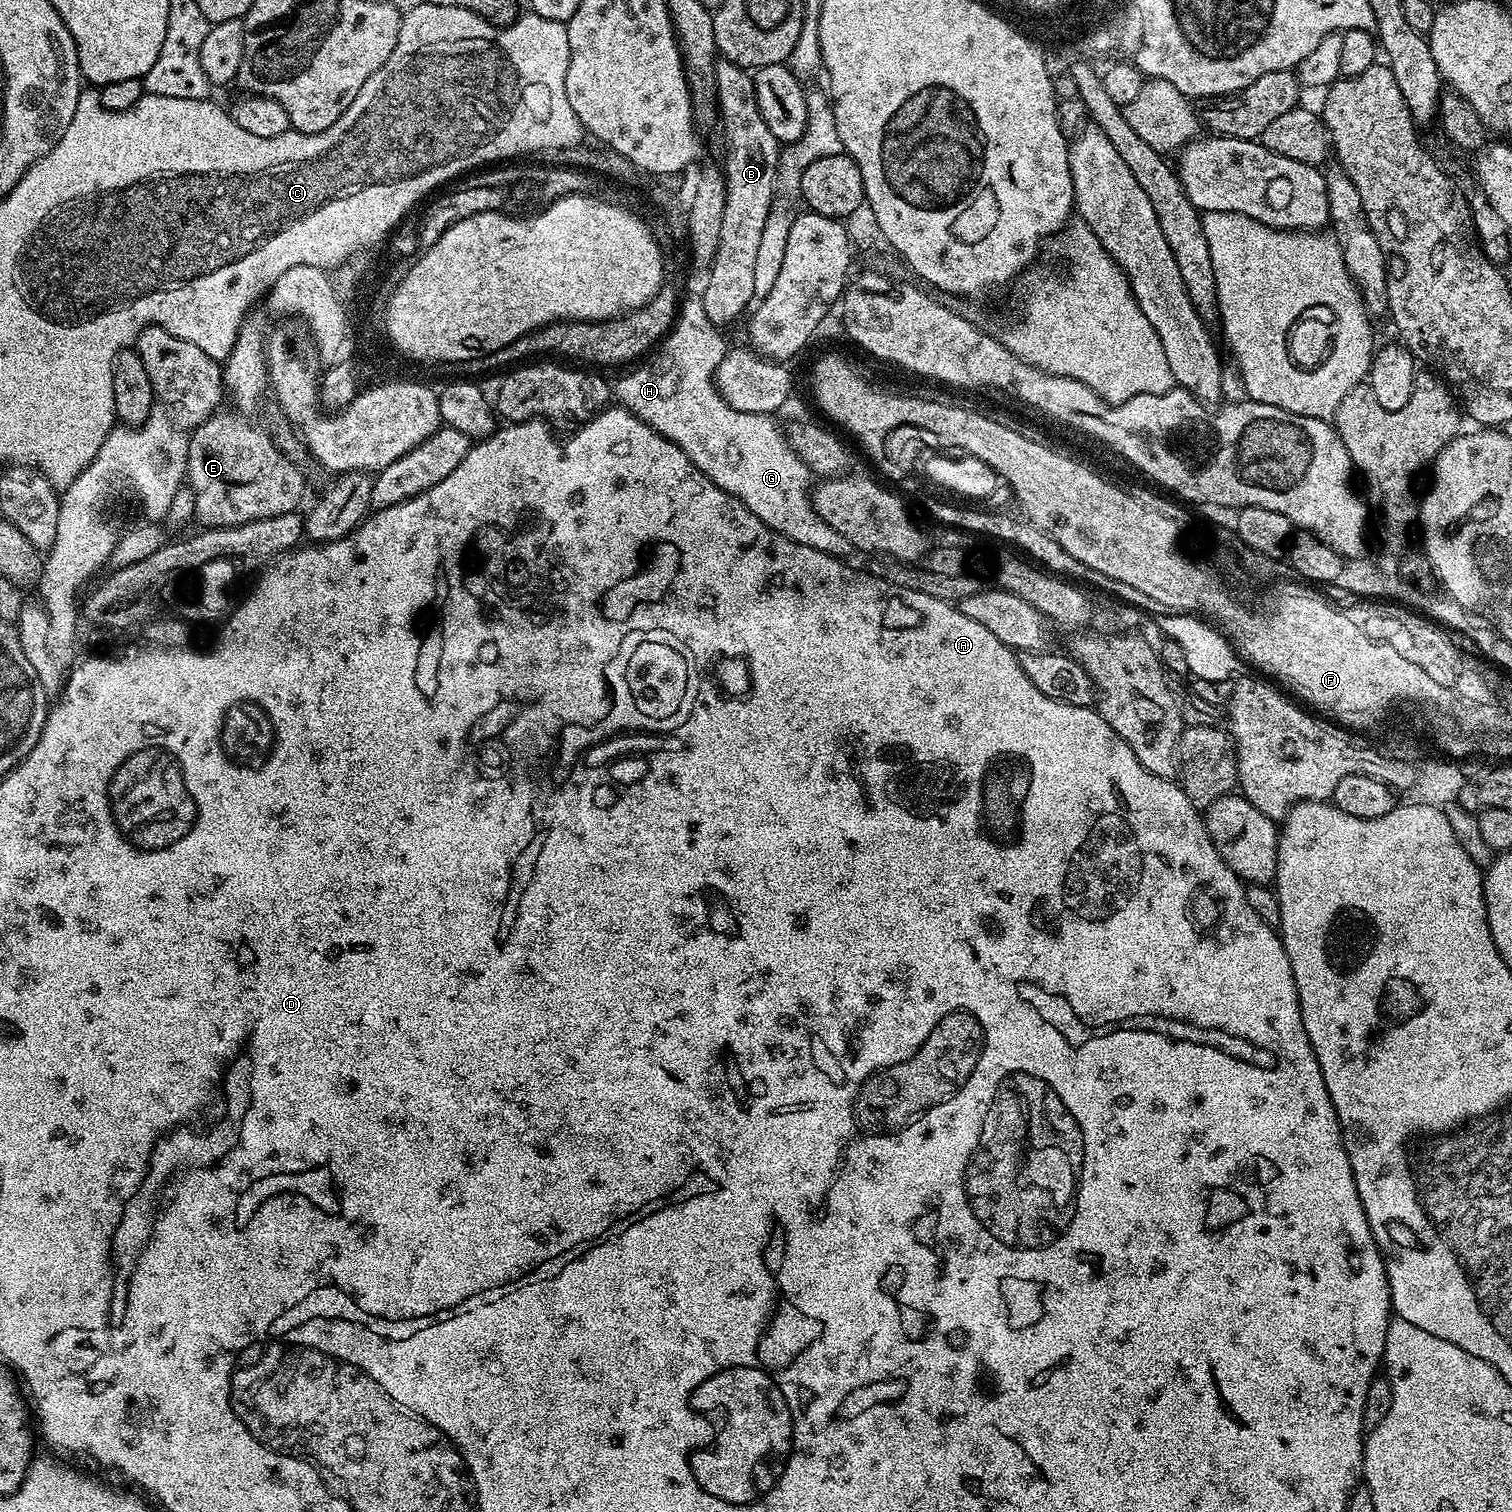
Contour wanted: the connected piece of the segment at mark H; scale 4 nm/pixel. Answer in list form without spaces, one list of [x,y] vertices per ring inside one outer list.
[[[699,295],[688,296],[685,300],[683,297],[675,320],[659,343],[660,350],[655,349],[644,364],[617,380],[614,386],[617,401],[678,447],[692,444],[688,436],[704,436],[704,432],[712,432],[708,424],[716,420],[716,412],[734,410],[722,399],[715,385],[717,363],[726,351],[720,331],[707,318]]]

